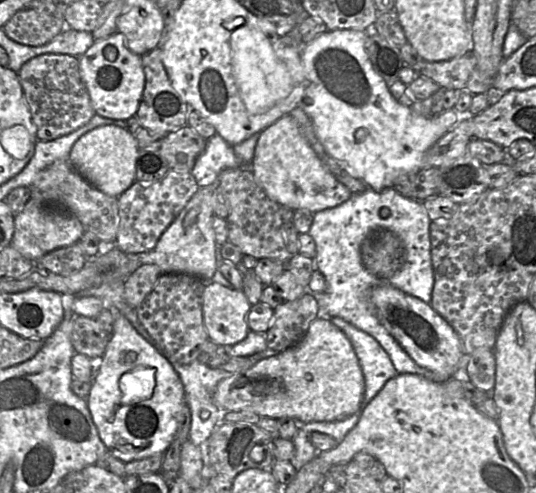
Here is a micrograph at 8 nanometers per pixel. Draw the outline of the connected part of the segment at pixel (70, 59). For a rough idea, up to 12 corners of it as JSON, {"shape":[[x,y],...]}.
{"shape":[[42,54],[18,72],[39,140],[96,114],[79,58]]}

